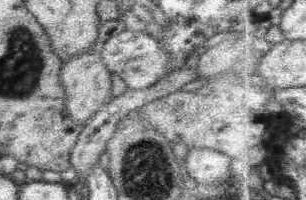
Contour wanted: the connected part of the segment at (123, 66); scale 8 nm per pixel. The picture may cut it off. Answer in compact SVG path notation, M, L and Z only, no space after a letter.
M132 29L117 33L98 45L102 62L107 71L116 73L130 90L145 89L170 72L170 55L161 49L159 40L152 39L143 31Z

